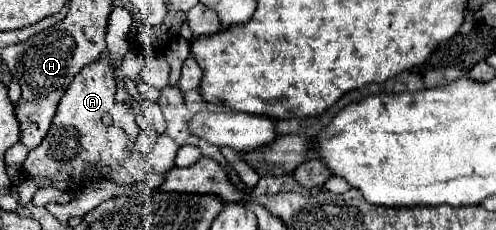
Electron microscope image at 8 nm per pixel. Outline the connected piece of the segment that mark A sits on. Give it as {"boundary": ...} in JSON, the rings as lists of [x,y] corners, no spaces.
{"boundary":[[[104,56],[78,72],[62,96],[42,144],[34,148],[22,164],[28,176],[48,178],[52,180],[52,188],[70,192],[78,192],[84,184],[94,180],[94,174],[88,174],[90,170],[96,170],[96,178],[116,184],[132,184],[148,178],[152,168],[146,156],[136,150],[138,126],[132,108],[124,102],[116,102],[112,72]]]}

